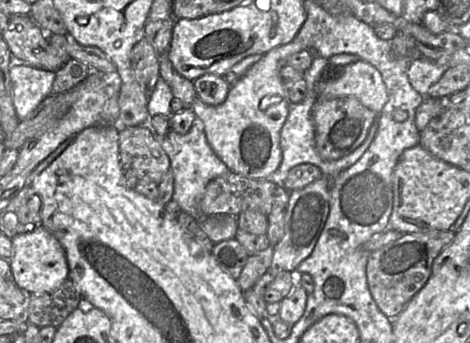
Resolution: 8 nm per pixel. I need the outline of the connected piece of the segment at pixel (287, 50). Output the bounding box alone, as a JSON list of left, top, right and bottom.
[191,37,305,179]

